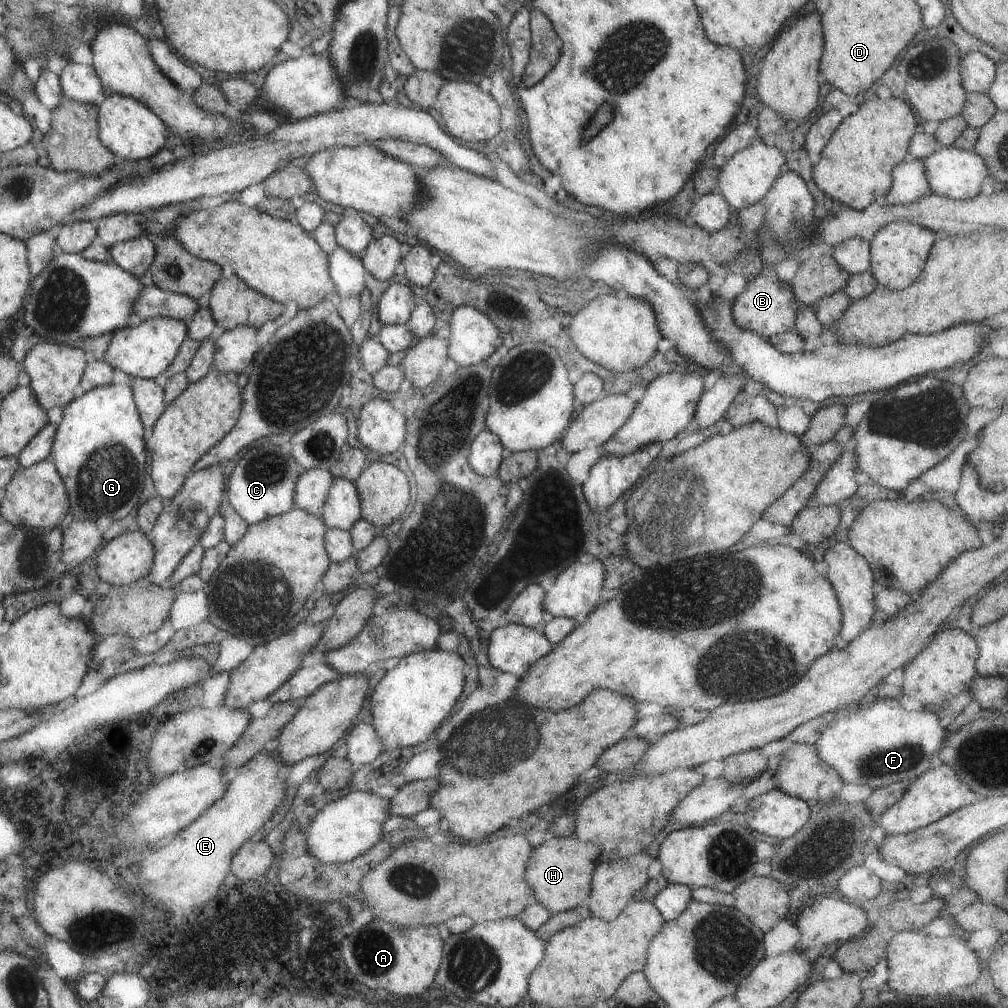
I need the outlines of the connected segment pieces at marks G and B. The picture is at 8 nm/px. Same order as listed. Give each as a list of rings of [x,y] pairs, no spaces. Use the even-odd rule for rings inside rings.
[[[109,383],[84,392],[62,408],[57,424],[45,423],[39,432],[17,453],[18,468],[25,468],[45,458],[53,462],[67,490],[73,520],[96,520],[101,514],[112,521],[123,519],[137,507],[145,480],[143,427],[139,420],[129,384]]]
[[[759,273],[747,281],[745,288],[730,303],[731,320],[737,328],[755,332],[767,340],[770,336],[793,329],[798,305],[788,282],[769,280]]]

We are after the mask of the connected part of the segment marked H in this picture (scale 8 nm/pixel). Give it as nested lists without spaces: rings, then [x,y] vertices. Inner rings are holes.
[[[573,815],[559,816],[550,824],[551,834],[541,844],[532,847],[523,878],[525,884],[529,884],[535,901],[549,912],[560,913],[584,903],[589,896],[589,882],[595,865],[595,856],[588,844],[579,842],[572,835]]]

